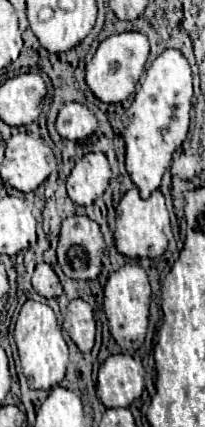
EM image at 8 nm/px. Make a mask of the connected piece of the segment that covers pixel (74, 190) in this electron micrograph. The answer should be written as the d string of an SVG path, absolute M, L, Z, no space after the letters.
M86 153L72 169L68 177L68 197L78 205L90 205L98 199L112 177L110 163L104 153Z

